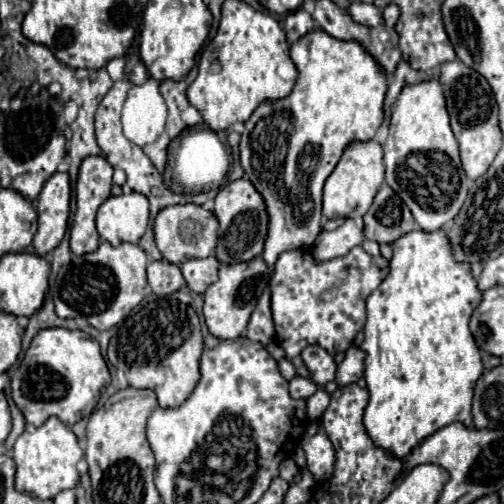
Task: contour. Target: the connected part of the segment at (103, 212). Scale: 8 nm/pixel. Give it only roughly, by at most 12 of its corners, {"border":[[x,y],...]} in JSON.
{"border":[[142,193],[106,199],[96,227],[112,245],[138,243],[148,227]]}

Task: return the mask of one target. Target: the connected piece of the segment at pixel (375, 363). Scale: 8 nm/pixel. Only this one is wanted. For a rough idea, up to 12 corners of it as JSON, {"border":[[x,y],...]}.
{"border":[[444,229],[366,299],[364,425],[404,459],[460,421],[482,301]]}

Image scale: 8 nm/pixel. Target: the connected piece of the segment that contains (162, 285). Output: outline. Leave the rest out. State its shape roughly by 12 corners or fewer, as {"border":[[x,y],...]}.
{"border":[[148,263],[152,293],[164,297],[184,285],[178,265]]}

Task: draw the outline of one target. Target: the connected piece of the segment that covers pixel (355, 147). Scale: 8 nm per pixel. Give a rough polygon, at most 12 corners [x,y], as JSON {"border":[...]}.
{"border":[[348,143],[324,217],[364,215],[384,183],[380,143]]}

